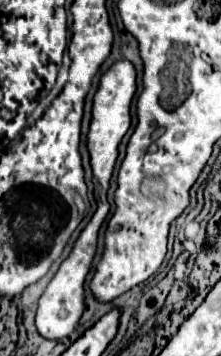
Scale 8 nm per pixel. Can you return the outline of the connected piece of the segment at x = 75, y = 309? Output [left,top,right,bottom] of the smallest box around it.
[36,190,110,340]

